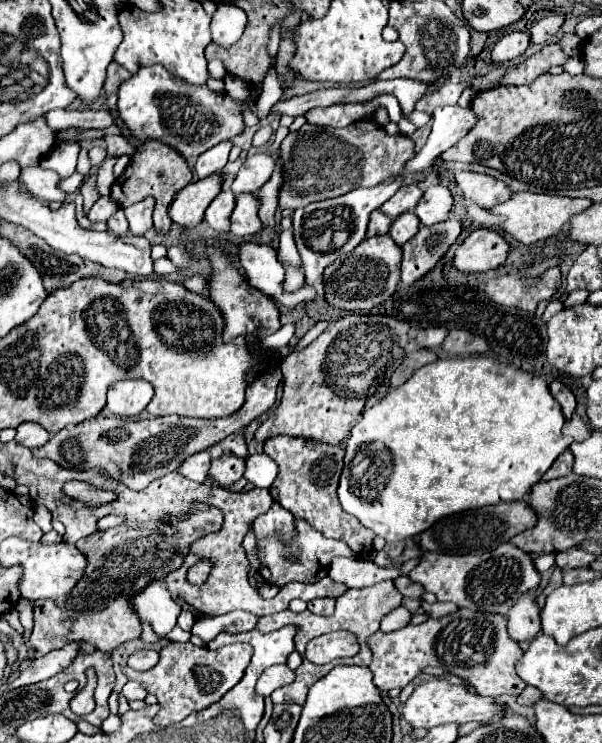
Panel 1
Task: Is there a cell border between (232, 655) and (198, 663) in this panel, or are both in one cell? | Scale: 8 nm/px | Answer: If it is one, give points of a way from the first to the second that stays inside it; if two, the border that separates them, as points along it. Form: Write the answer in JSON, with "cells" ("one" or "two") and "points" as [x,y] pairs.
{"cells":"one","points":[[231,665],[198,662]]}

